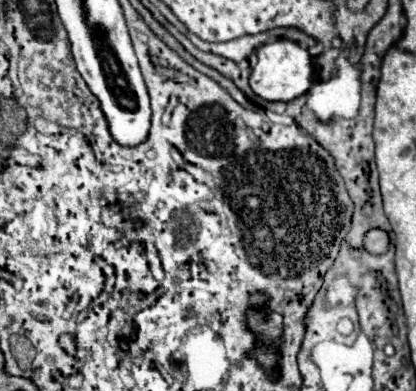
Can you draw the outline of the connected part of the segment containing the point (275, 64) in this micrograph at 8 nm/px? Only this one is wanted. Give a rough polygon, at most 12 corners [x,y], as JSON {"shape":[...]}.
{"shape":[[290,39],[258,49],[250,87],[266,101],[308,93],[320,67]]}

